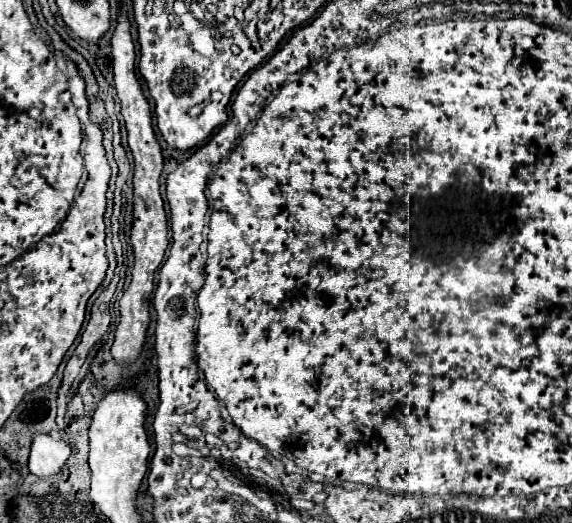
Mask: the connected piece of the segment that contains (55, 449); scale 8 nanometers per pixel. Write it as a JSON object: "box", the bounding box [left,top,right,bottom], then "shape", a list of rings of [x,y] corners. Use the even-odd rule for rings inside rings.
{"box":[29,433,71,477],"shape":[[[35,433],[29,453],[29,471],[39,477],[57,475],[69,455],[71,449],[63,439],[53,439],[45,433]]]}

